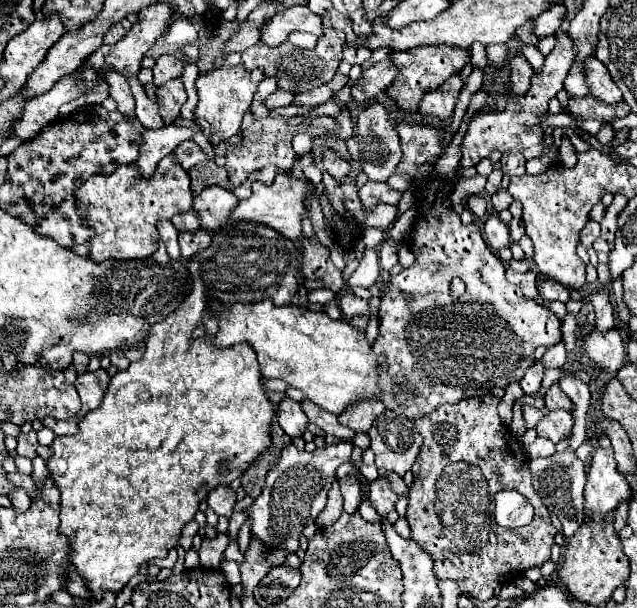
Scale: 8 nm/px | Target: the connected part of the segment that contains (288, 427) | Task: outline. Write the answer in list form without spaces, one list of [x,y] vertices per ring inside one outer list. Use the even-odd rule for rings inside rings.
[[[286,398],[284,402],[278,404],[278,424],[282,426],[282,430],[290,436],[290,438],[298,438],[306,432],[308,420],[302,412],[300,402],[294,402],[290,398]]]

